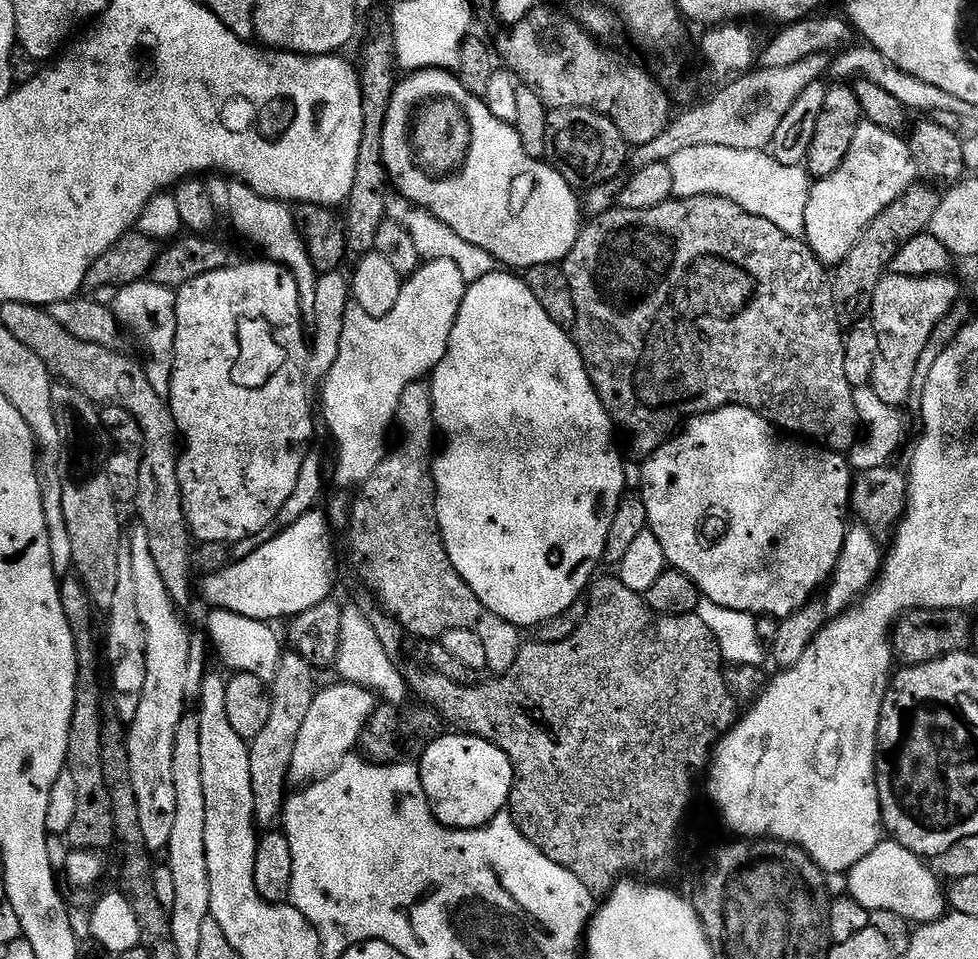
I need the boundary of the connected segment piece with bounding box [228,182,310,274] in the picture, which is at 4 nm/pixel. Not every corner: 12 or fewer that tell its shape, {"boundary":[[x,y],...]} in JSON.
{"boundary":[[230,183],[232,224],[273,264],[303,274],[295,211]]}

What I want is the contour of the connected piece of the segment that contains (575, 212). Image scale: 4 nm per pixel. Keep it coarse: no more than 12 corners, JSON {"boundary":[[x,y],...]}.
{"boundary":[[456,74],[393,90],[391,187],[505,269],[560,264],[582,204]]}

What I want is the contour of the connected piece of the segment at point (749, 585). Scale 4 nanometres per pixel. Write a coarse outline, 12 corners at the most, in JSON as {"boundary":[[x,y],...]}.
{"boundary":[[731,404],[643,461],[647,531],[718,606],[829,583],[854,469]]}

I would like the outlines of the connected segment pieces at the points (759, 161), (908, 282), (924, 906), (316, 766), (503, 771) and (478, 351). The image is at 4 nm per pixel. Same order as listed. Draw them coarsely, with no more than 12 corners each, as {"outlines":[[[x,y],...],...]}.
{"outlines":[[[690,146],[673,197],[721,196],[803,237],[810,177],[767,151]],[[885,275],[870,319],[880,355],[870,387],[892,408],[961,299],[951,275]],[[896,840],[848,869],[847,895],[916,926],[946,912],[941,877]],[[347,682],[321,688],[296,730],[291,783],[345,763],[377,697]],[[440,735],[420,791],[446,828],[482,828],[516,775],[498,746]],[[527,283],[467,285],[430,376],[436,520],[486,610],[585,595],[612,415]]]}

